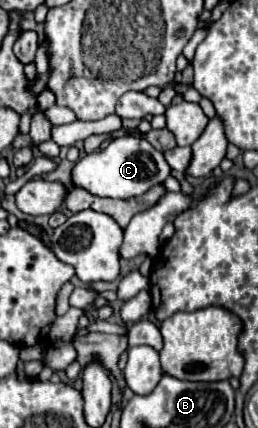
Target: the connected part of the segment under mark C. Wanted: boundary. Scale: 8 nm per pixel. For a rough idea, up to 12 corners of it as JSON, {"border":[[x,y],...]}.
{"border":[[123,135],[81,157],[73,185],[131,199],[171,175],[161,151]]}

